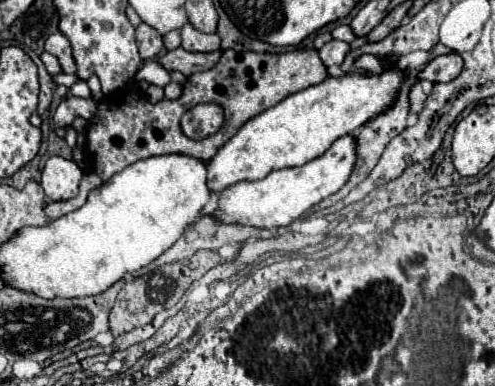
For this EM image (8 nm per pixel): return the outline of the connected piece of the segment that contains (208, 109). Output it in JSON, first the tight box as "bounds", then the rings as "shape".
{"bounds":[181,104,223,138],"shape":[[[197,104],[181,118],[181,128],[189,138],[207,138],[223,124],[223,108],[219,104]]]}

